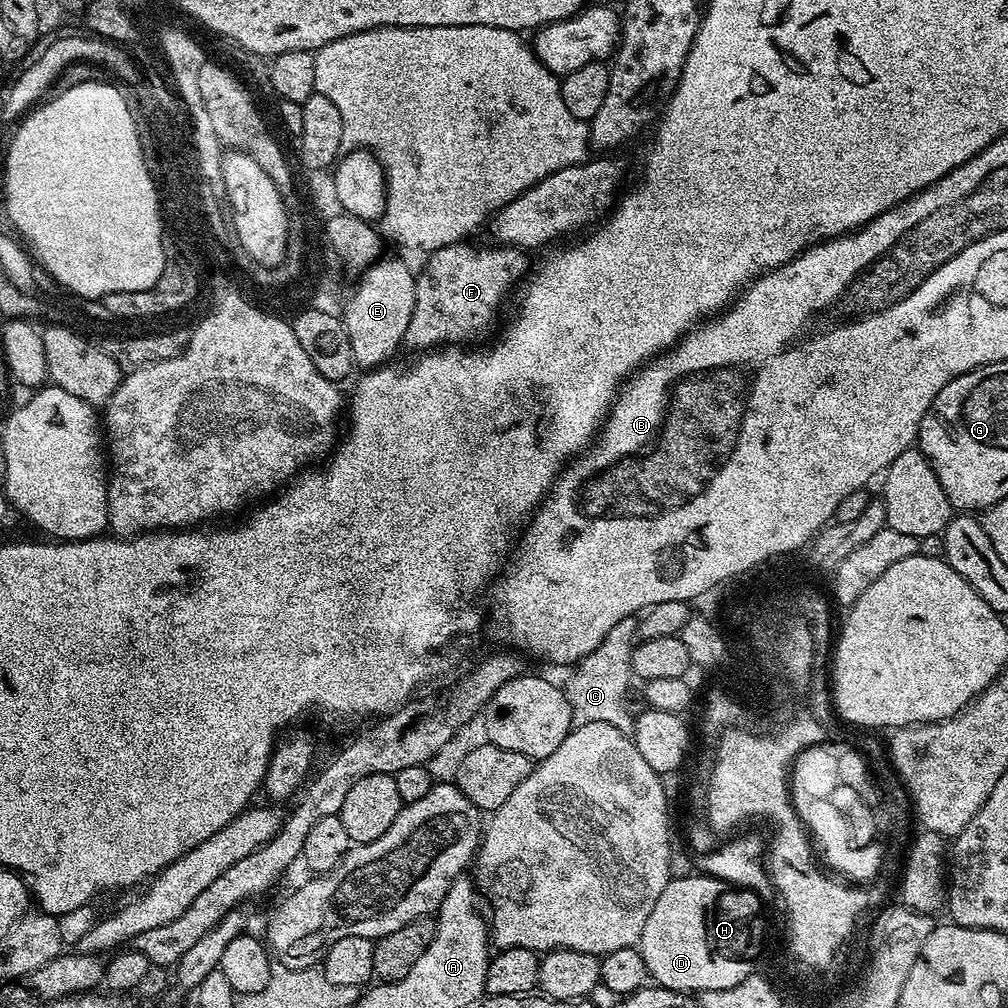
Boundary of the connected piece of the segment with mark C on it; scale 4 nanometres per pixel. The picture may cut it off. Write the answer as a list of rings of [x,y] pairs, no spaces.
[[[627,616],[610,630],[606,638],[584,660],[579,661],[574,671],[564,682],[567,700],[570,702],[574,726],[588,722],[606,722],[629,733],[634,723],[634,714],[628,706],[628,684],[633,681],[632,652],[639,635],[639,617]]]

